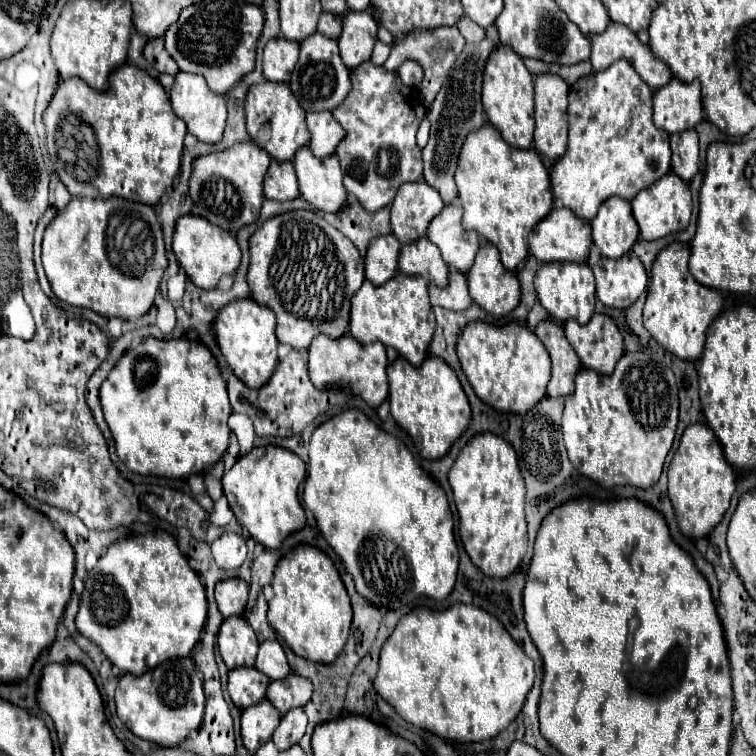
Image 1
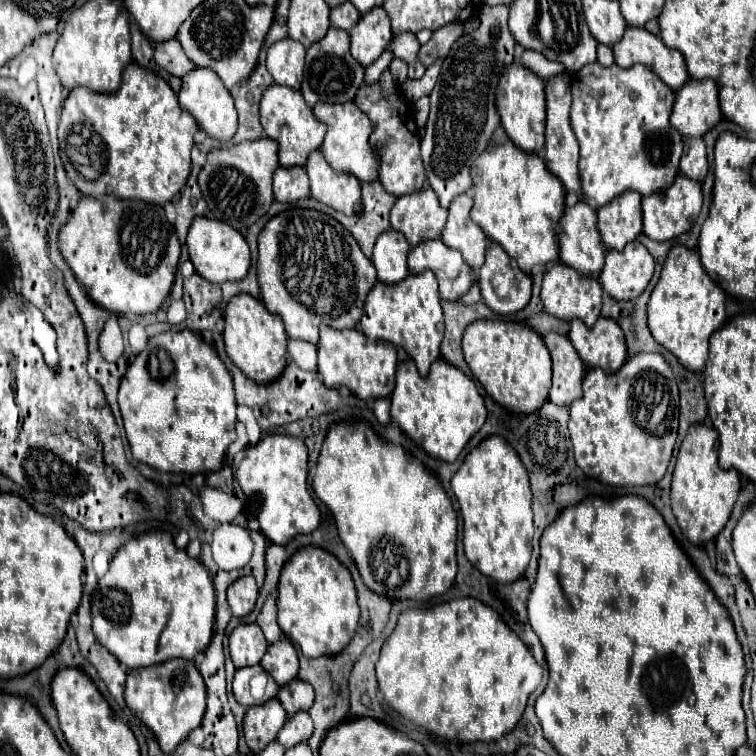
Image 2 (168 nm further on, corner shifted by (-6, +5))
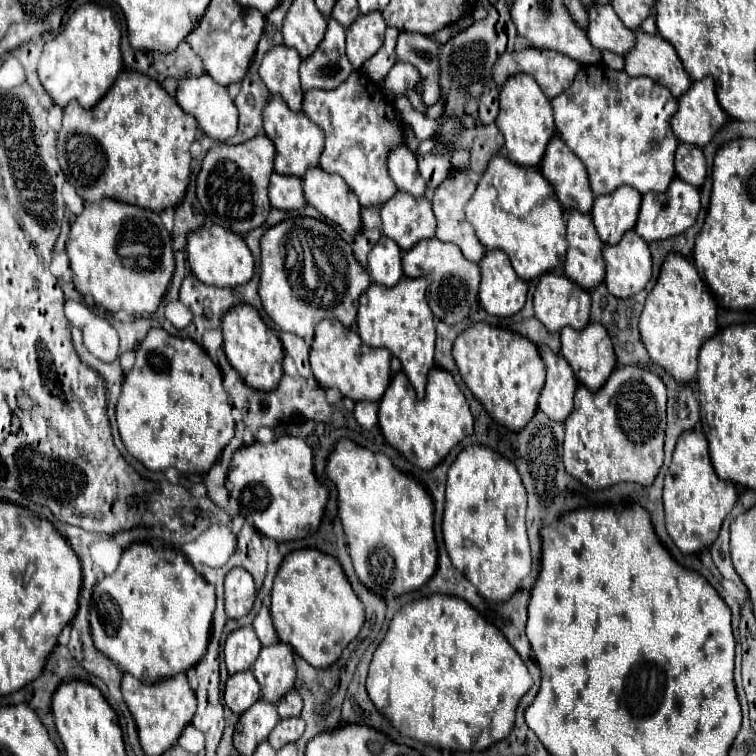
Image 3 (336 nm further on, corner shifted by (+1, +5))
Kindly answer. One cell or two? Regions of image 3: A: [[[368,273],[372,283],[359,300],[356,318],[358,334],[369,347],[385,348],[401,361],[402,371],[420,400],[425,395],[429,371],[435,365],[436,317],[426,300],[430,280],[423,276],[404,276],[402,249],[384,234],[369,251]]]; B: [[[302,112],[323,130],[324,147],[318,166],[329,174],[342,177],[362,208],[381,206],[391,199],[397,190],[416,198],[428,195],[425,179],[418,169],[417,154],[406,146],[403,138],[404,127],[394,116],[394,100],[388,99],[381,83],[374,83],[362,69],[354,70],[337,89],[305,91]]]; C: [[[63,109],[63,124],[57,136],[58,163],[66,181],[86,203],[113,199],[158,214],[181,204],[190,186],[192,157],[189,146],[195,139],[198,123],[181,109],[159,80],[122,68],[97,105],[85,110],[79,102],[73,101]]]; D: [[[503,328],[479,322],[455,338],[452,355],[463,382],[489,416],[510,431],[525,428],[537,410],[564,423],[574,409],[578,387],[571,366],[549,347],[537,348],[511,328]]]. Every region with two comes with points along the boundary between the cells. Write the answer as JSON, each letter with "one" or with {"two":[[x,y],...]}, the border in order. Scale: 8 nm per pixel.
{"A":{"two":[[403,275],[392,286],[372,283]]},"B":{"two":[[404,143],[396,146],[386,158],[387,172],[397,189]]},"C":"one","D":{"two":[[539,348],[540,358],[545,369],[545,379],[537,400],[538,409]]}}

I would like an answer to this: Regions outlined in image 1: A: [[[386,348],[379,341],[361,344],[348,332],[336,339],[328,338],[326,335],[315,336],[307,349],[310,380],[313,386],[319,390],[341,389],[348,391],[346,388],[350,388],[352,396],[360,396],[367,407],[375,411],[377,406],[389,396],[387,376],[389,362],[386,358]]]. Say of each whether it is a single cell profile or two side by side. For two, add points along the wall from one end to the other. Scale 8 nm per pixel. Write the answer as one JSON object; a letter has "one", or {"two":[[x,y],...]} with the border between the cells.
{"A":"one"}

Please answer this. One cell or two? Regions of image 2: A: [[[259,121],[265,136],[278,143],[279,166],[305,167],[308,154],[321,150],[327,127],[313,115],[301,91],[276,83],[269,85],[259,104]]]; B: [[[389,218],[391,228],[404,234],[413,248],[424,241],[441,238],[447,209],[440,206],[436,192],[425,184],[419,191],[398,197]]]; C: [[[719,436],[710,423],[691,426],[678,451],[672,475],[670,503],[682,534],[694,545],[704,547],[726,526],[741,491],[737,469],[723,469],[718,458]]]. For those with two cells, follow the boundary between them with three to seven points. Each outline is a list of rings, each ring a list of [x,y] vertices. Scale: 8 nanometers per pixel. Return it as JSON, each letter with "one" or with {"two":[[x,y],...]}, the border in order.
{"A":"one","B":"one","C":"one"}

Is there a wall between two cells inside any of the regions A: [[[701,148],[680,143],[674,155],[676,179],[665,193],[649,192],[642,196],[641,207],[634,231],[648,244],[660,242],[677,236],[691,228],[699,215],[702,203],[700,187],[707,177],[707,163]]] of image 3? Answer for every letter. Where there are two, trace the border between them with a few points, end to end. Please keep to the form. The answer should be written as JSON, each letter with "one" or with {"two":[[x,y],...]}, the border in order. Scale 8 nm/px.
{"A":{"two":[[676,178],[684,179],[699,188]]}}

